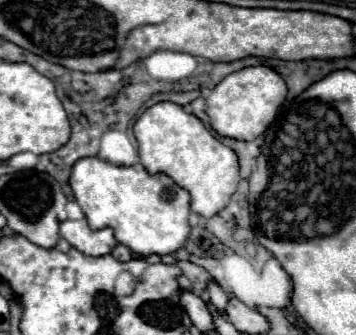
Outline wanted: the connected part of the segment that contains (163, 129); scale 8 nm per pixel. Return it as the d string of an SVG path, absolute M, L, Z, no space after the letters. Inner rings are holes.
M158 102L150 106L134 124L134 136L138 140L138 152L140 152L140 162L150 174L168 174L178 186L186 188L192 196L192 212L210 218L218 214L228 202L230 196L236 192L240 174L238 174L238 158L230 148L226 148L194 114L186 112L182 106L174 102Z

